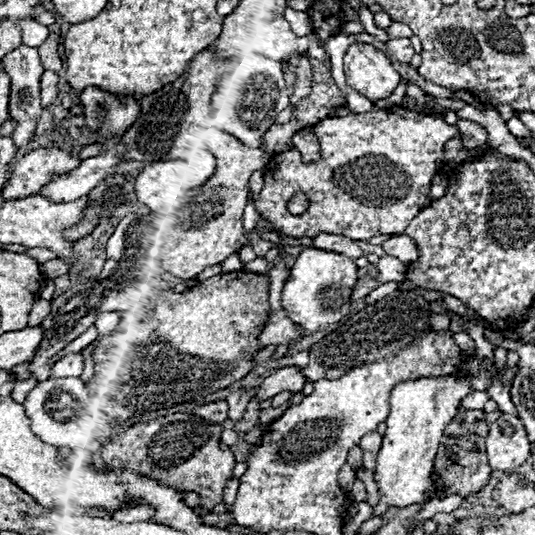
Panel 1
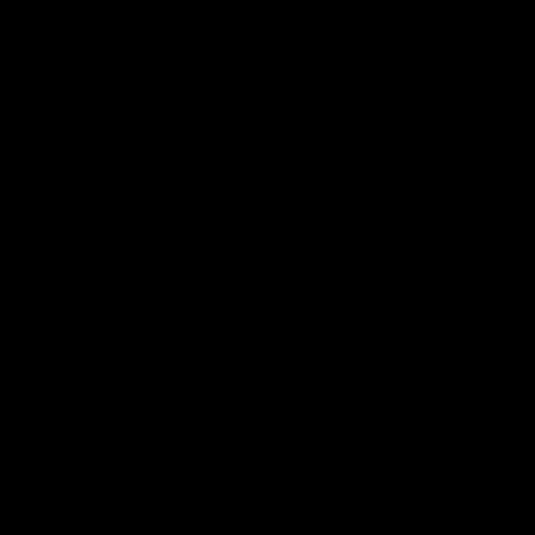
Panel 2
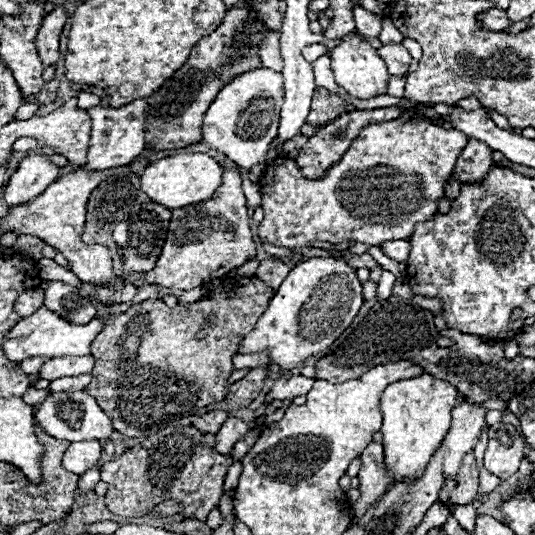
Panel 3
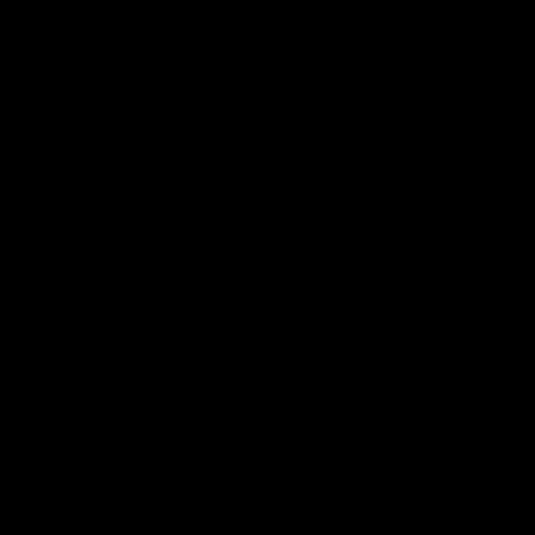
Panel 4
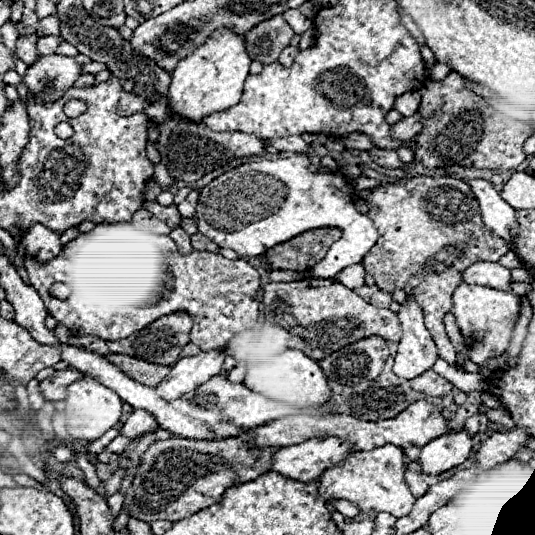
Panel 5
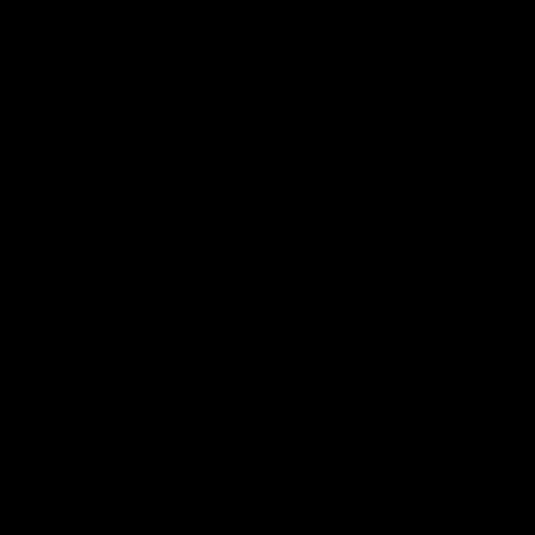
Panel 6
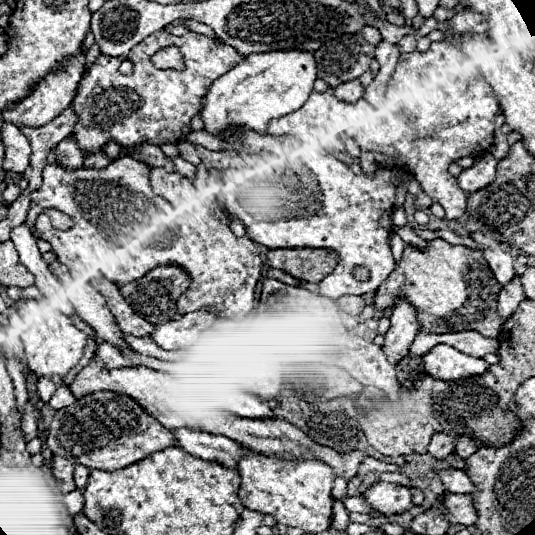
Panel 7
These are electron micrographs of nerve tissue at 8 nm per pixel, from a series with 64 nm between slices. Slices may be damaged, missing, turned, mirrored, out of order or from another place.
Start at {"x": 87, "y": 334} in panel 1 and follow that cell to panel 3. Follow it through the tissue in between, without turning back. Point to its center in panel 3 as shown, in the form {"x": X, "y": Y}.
{"x": 31, "y": 366}

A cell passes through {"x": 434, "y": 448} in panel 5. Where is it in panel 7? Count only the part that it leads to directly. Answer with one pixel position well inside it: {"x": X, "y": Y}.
{"x": 388, "y": 497}

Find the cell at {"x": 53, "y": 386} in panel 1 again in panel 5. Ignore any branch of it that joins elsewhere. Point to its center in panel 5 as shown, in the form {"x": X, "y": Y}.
{"x": 499, "y": 216}

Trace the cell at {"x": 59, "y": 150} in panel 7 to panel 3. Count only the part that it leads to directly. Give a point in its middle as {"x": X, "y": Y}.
{"x": 476, "y": 162}

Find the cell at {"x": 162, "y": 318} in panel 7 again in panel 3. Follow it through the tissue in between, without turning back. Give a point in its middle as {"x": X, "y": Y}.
{"x": 322, "y": 152}

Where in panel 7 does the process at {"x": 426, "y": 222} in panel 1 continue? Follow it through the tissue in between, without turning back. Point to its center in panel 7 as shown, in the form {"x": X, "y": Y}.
{"x": 149, "y": 104}

